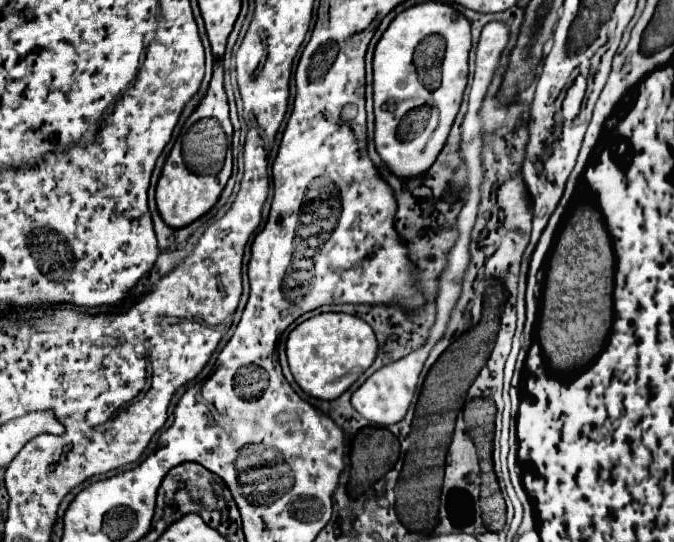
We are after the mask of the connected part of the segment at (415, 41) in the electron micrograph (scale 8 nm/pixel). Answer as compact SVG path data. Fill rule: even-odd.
M423 2L411 6L395 16L385 34L381 36L375 56L373 56L373 92L375 92L375 146L385 164L395 172L395 176L417 176L427 172L441 152L453 120L459 112L463 92L467 86L467 58L471 48L471 26L463 14L457 14L453 6L445 2ZM415 52L443 52L445 60L441 64L441 86L437 92L429 92L417 80L417 70L413 64ZM431 104L431 124L427 134L419 134L413 142L401 144L397 140L399 120L407 110Z

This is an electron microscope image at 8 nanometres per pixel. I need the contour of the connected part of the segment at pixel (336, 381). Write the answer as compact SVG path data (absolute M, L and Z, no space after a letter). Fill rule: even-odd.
M327 312L301 322L287 338L287 358L295 382L313 398L339 398L377 356L377 340L367 322L351 314Z

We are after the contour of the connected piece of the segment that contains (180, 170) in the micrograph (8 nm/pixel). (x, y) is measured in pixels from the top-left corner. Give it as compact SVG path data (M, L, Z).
M169 156L157 184L157 208L165 224L173 228L183 228L193 220L197 220L199 216L203 216L205 212L209 212L217 202L221 190L225 188L229 176L231 176L231 164L225 164L223 170L215 176L199 176L199 174L193 174L181 160L171 160Z

